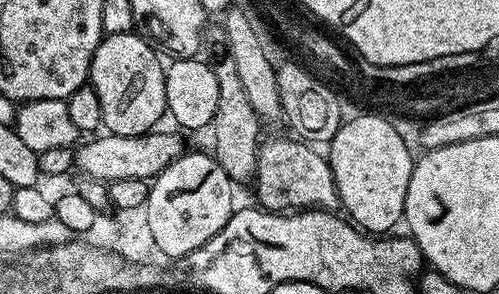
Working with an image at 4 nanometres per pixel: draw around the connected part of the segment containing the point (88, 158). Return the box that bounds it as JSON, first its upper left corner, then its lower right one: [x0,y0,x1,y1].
[75,131,182,182]

